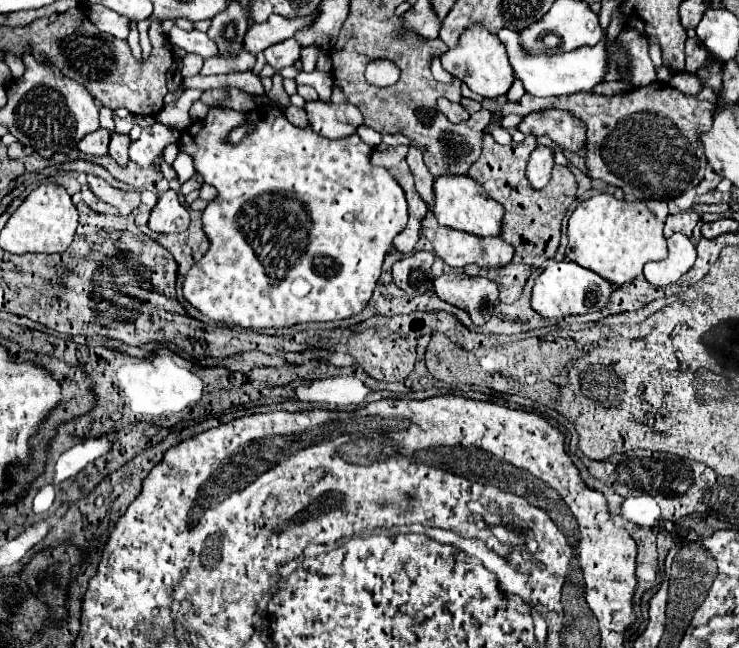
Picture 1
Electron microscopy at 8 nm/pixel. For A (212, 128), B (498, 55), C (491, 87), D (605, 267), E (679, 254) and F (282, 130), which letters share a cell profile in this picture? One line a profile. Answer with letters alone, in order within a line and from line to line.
A F
B C
D
E

